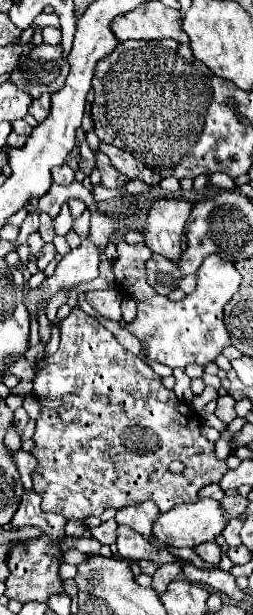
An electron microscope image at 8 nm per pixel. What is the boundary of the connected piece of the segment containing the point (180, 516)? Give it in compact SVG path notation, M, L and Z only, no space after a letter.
M200 498L190 504L178 504L166 514L160 514L158 520L154 522L152 532L158 540L168 542L174 548L182 548L182 546L196 548L198 544L212 542L218 534L222 534L226 524L228 524L228 512L224 510L224 506L212 498Z

